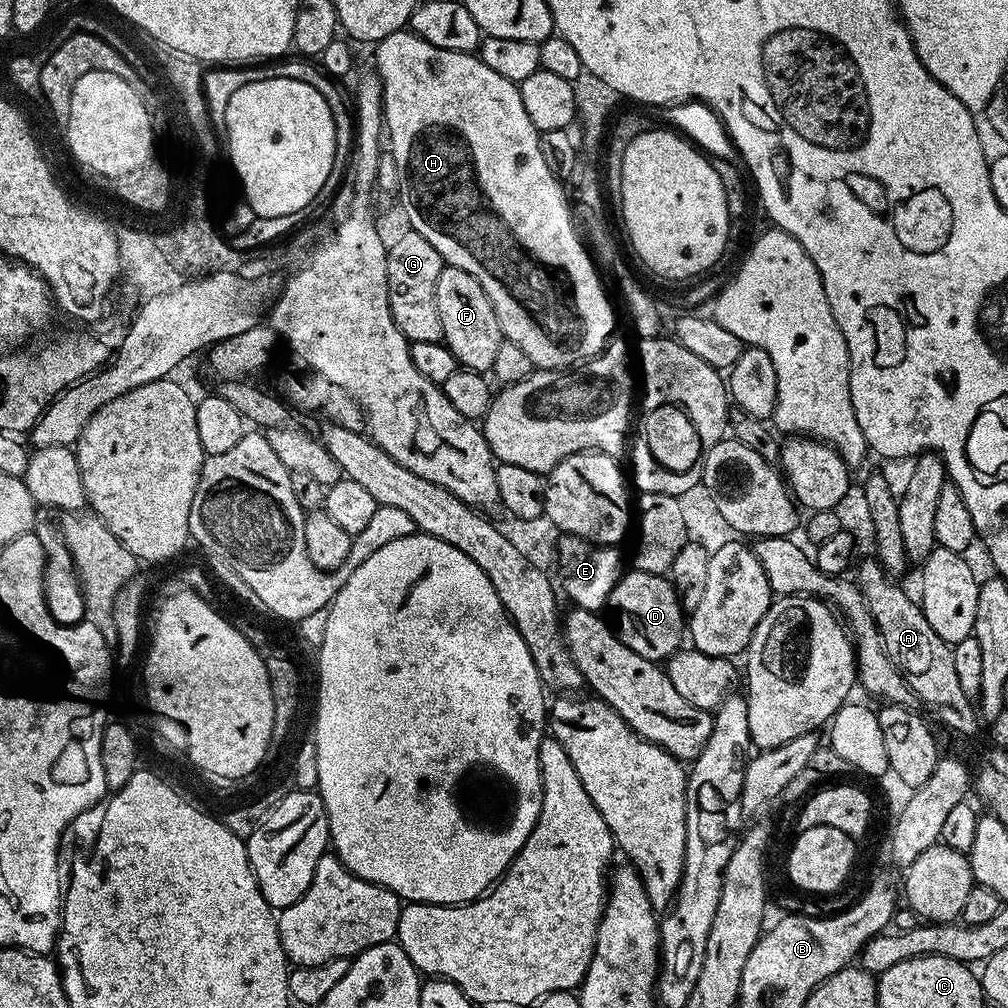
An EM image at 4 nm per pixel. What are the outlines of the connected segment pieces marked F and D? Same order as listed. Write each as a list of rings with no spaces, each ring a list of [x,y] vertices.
[[[445,266],[436,283],[436,309],[444,331],[443,343],[454,354],[457,365],[477,373],[487,373],[494,362],[494,350],[498,350],[502,333],[482,286],[478,286],[466,270]]]
[[[628,570],[621,575],[620,581],[614,586],[607,607],[612,608],[611,619],[622,643],[630,646],[630,650],[642,654],[642,658],[664,662],[669,656],[681,651],[680,639],[685,639],[686,636],[686,612],[680,609],[680,603],[682,603],[681,597],[673,588],[671,579],[655,572]]]

